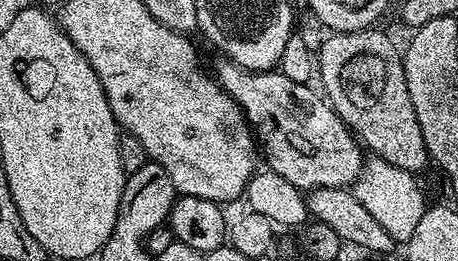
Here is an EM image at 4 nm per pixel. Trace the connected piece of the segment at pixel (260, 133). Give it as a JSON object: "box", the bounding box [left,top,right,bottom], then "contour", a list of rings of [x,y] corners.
{"box":[214,59,366,191],"contour":[[[225,59],[219,60],[219,62],[218,71],[215,71],[214,73],[215,80],[219,85],[221,85],[225,92],[229,94],[229,96],[233,98],[235,102],[237,102],[239,109],[241,109],[243,112],[243,116],[245,117],[247,124],[250,125],[251,130],[255,133],[261,152],[262,149],[264,151],[267,161],[265,164],[269,170],[272,170],[276,174],[280,175],[282,178],[286,179],[288,183],[301,191],[319,189],[320,187],[340,186],[342,188],[347,188],[348,186],[354,184],[361,177],[366,165],[366,158],[364,159],[362,155],[362,153],[364,154],[364,151],[359,143],[359,140],[355,137],[354,133],[352,133],[349,127],[343,123],[341,118],[335,114],[332,106],[317,90],[315,90],[316,92],[312,91],[309,84],[292,81],[292,79],[288,78],[288,76],[280,71],[257,71],[245,69],[244,67],[240,67],[234,61],[227,61]]]}

